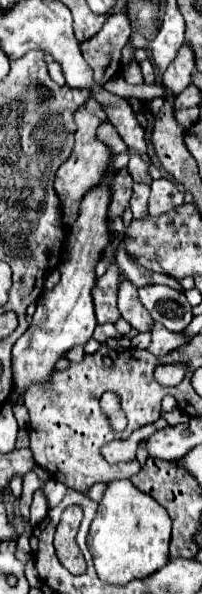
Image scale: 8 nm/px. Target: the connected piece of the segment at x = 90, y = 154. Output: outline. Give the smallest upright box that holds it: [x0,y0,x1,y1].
[55,101,113,227]

